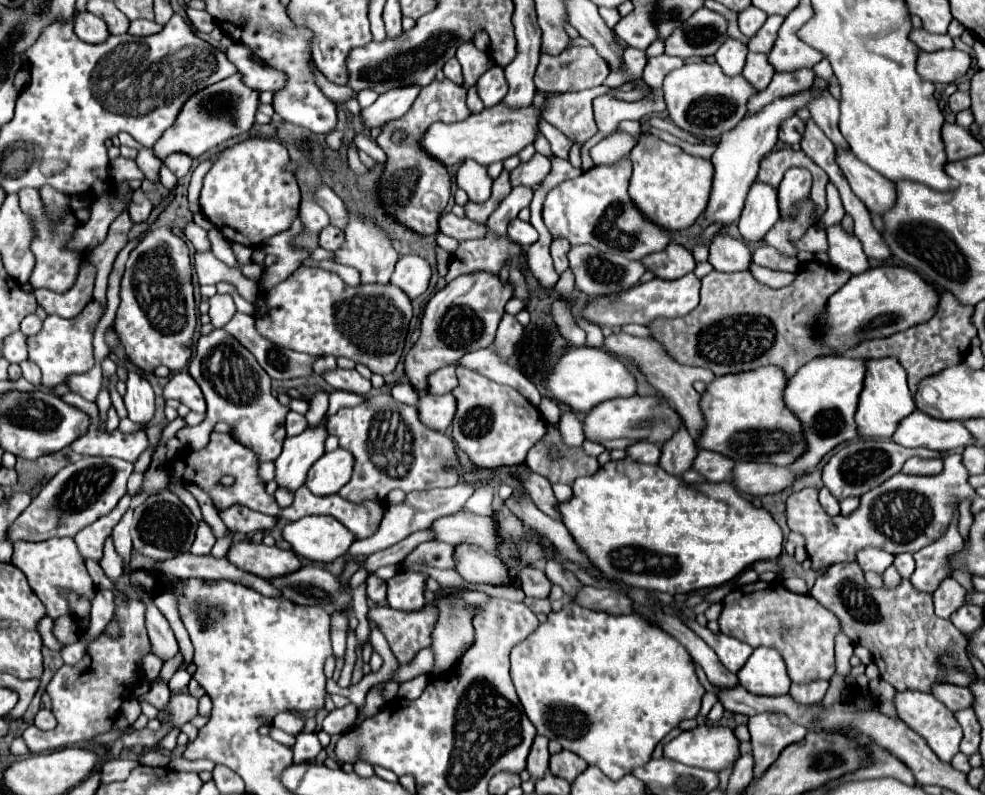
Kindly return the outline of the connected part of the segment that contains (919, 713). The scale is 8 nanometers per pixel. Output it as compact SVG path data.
M914 690L896 692L894 706L896 706L898 718L902 722L906 722L908 726L912 726L912 730L922 734L922 738L926 738L928 746L936 752L936 756L942 762L950 764L952 758L960 752L958 746L960 746L960 740L962 740L962 728L958 726L954 714L942 702L938 702L932 694L928 694L928 692L914 692Z

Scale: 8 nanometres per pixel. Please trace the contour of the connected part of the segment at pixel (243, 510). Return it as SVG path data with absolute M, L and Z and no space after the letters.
M240 504L224 508L218 514L228 530L236 530L236 532L244 532L244 534L256 532L256 530L272 530L276 524L276 518L266 516L262 512L254 512Z

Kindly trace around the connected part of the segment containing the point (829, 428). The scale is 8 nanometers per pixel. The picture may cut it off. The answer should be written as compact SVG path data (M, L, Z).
M822 356L814 358L806 366L802 366L788 382L784 390L786 404L790 410L802 420L804 436L808 440L808 450L790 464L790 470L802 474L816 466L832 448L842 442L858 438L858 430L854 426L854 414L858 396L864 388L866 360L864 358L844 358L844 356Z

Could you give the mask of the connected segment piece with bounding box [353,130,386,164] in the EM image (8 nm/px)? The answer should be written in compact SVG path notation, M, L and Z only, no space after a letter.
M364 130L356 132L353 140L359 150L366 152L376 163L383 164L386 161L386 154L384 151Z

